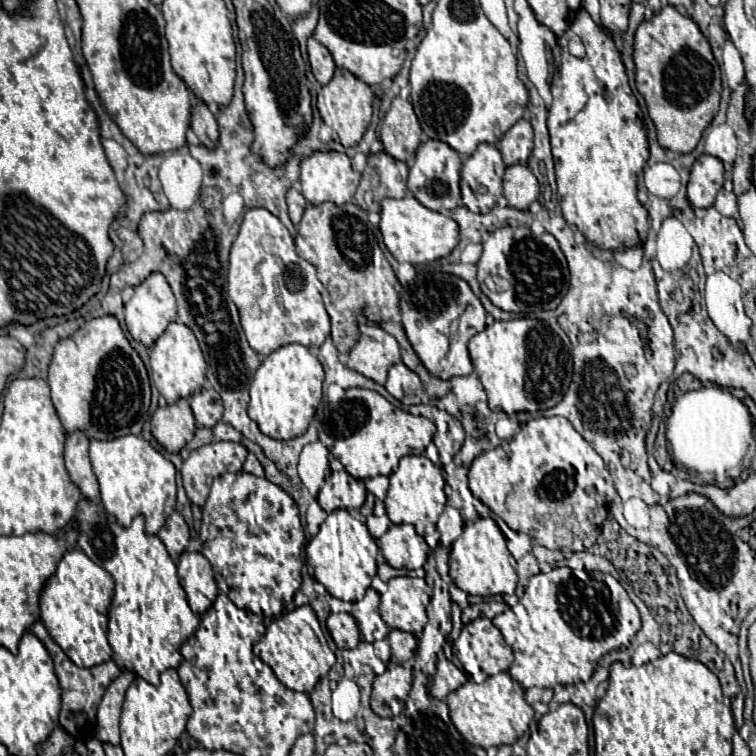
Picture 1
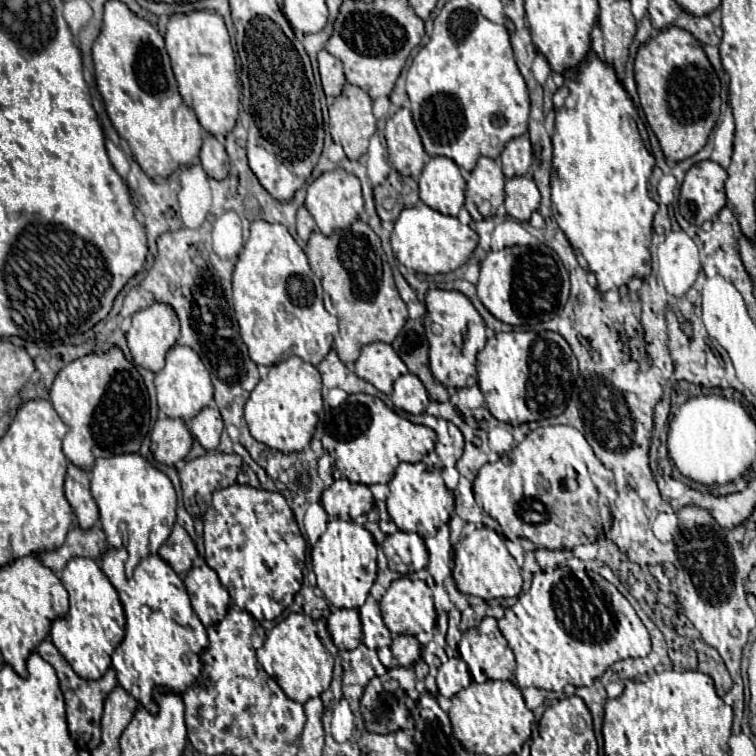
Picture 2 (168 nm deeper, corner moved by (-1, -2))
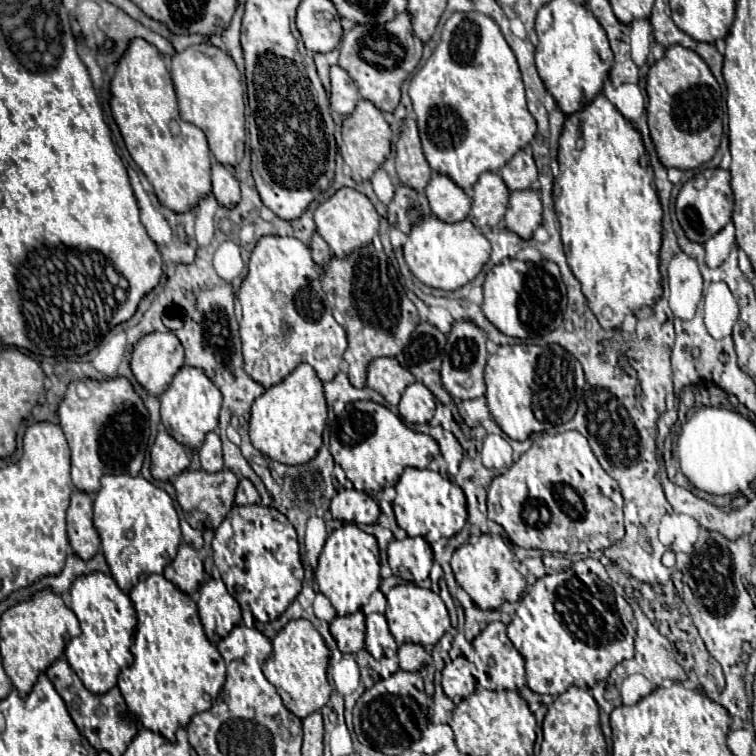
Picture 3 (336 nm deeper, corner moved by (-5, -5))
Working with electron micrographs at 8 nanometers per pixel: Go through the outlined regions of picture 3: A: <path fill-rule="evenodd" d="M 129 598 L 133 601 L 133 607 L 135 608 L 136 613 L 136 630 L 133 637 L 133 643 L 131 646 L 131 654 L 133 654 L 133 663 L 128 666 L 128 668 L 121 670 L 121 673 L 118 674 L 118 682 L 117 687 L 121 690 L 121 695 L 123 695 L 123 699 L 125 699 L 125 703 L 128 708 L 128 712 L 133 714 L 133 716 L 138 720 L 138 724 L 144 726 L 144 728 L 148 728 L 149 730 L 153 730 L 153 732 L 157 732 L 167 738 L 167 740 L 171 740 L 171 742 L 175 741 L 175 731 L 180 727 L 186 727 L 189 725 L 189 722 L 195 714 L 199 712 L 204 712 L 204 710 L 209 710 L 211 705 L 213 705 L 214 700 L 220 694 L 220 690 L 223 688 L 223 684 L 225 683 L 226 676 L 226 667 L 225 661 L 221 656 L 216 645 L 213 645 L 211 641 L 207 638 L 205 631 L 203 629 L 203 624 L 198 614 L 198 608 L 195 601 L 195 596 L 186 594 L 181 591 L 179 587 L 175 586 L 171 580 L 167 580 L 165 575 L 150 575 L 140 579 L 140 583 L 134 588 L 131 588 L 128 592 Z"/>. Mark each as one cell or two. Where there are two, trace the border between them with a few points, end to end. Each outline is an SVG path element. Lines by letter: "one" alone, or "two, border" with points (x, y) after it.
A: one

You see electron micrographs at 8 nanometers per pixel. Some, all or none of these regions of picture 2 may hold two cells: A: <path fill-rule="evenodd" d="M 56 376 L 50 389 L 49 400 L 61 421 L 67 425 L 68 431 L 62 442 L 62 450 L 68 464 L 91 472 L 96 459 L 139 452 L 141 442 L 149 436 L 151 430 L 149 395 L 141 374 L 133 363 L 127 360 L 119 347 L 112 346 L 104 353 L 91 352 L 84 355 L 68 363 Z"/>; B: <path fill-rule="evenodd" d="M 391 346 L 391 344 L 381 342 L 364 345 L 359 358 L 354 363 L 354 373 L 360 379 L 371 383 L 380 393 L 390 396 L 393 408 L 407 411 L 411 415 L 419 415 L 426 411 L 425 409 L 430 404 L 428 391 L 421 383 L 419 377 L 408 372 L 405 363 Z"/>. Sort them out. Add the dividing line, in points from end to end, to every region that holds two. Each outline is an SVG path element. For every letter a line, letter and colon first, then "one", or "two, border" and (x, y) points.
A: one
B: two, border (408, 372), (403, 373), (393, 383), (391, 396)

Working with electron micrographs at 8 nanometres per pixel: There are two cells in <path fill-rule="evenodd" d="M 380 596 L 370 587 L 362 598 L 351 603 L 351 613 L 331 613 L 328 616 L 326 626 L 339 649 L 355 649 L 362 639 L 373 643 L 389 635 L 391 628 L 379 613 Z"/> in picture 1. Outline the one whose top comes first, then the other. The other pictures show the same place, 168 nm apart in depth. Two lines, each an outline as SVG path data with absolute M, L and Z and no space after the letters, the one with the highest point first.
M372 587L366 589L365 594L358 601L352 602L352 617L354 617L362 639L373 643L377 639L386 638L391 628L384 623L379 613L380 594Z
M331 613L326 626L341 650L355 649L362 640L360 629L351 613Z

